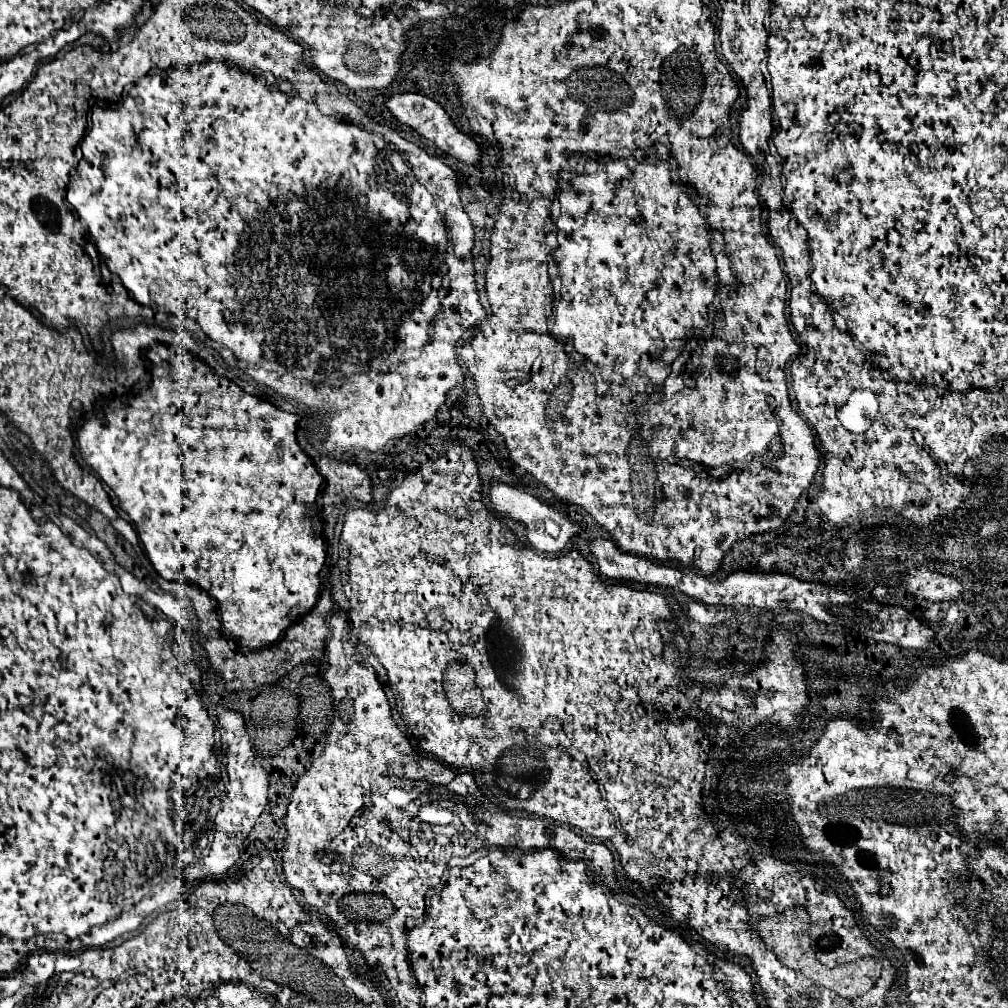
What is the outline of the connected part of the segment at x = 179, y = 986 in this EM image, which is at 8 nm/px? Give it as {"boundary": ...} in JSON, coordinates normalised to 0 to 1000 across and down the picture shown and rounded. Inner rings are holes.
{"boundary":[[[171,961],[169,963],[169,993],[173,993],[173,989],[179,989],[181,987],[181,993],[196,993],[196,991],[188,991],[185,989],[185,965],[181,969],[177,969],[175,963],[181,963],[181,961]],[[175,965],[175,969],[173,969]]]}

